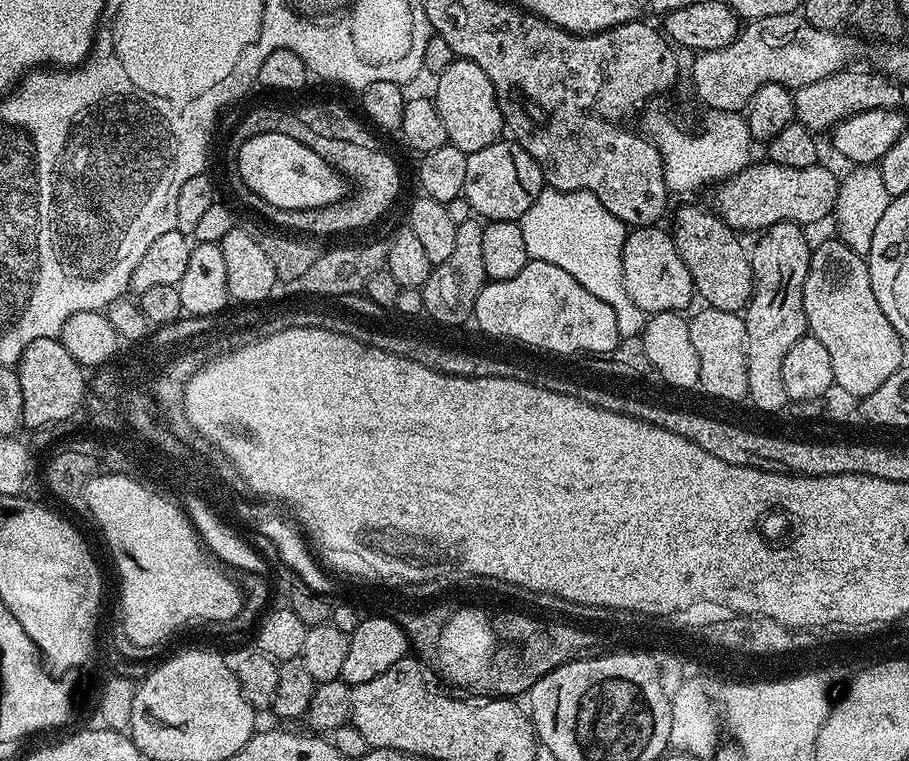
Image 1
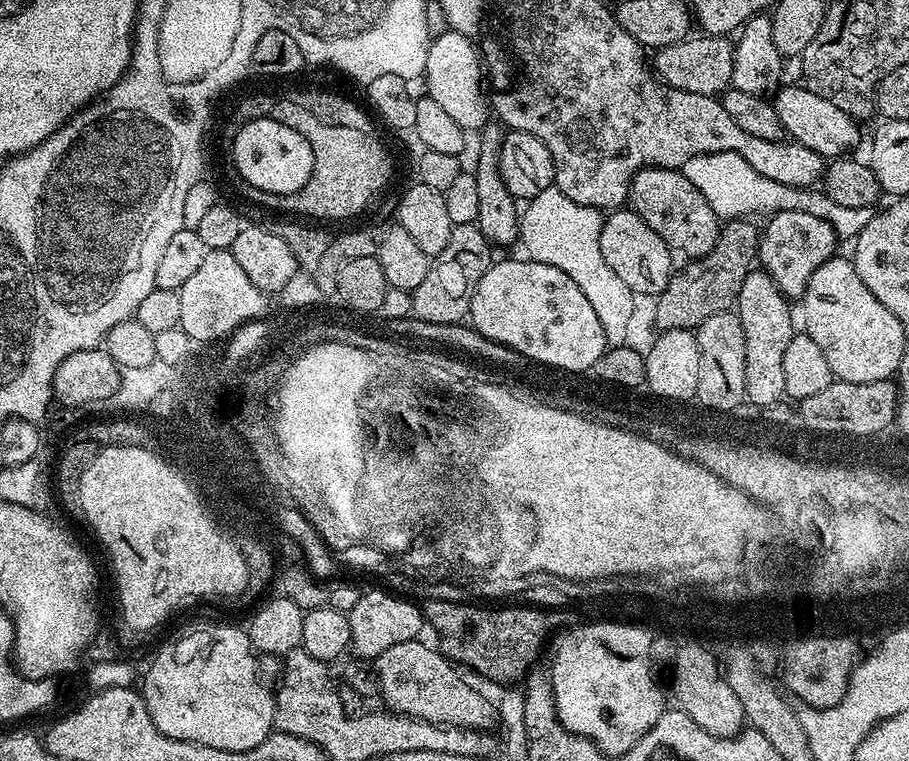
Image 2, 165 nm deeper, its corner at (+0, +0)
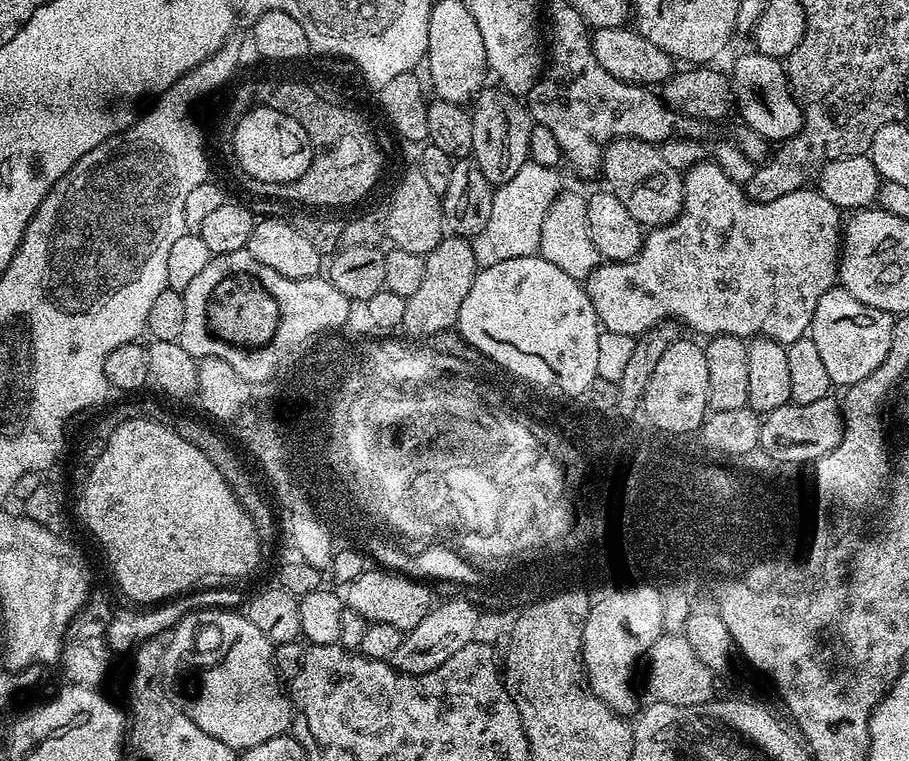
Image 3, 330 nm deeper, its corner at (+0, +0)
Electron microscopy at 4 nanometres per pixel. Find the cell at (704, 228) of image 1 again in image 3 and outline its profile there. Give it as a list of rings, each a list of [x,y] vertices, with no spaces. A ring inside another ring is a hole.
[[[622,138],[621,140],[612,140],[608,144],[608,149],[604,151],[604,162],[602,165],[602,177],[606,183],[607,191],[614,194],[614,198],[618,198],[618,202],[622,202],[622,206],[626,206],[626,210],[630,210],[630,214],[634,214],[634,218],[645,229],[651,230],[653,228],[659,228],[662,224],[671,224],[672,219],[682,210],[682,202],[684,201],[684,178],[681,169],[670,166],[670,162],[666,162],[666,158],[662,158],[659,147],[654,144],[647,144],[641,140],[635,140],[634,138]]]

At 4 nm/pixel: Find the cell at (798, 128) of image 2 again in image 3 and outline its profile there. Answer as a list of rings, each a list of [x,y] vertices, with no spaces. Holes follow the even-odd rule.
[[[749,50],[733,62],[730,79],[735,107],[738,112],[740,108],[740,116],[744,119],[741,120],[743,127],[754,130],[769,142],[783,142],[800,133],[804,114],[792,89],[788,87],[785,65],[777,57],[763,56],[760,52]]]

